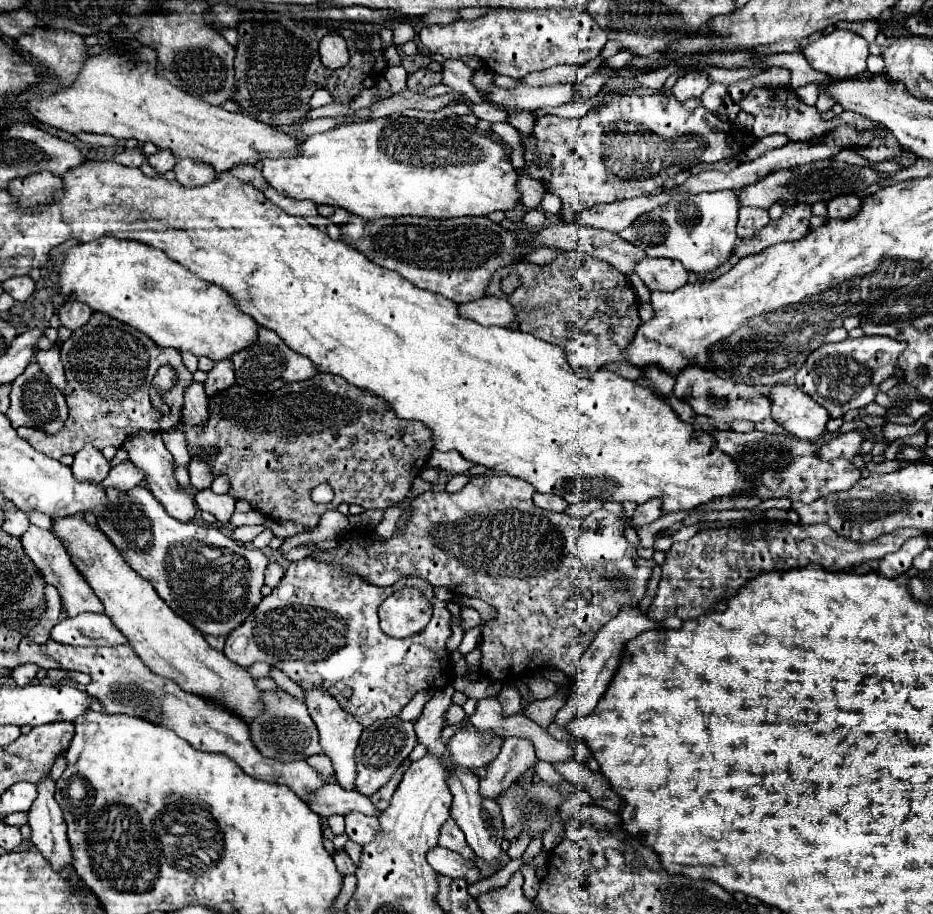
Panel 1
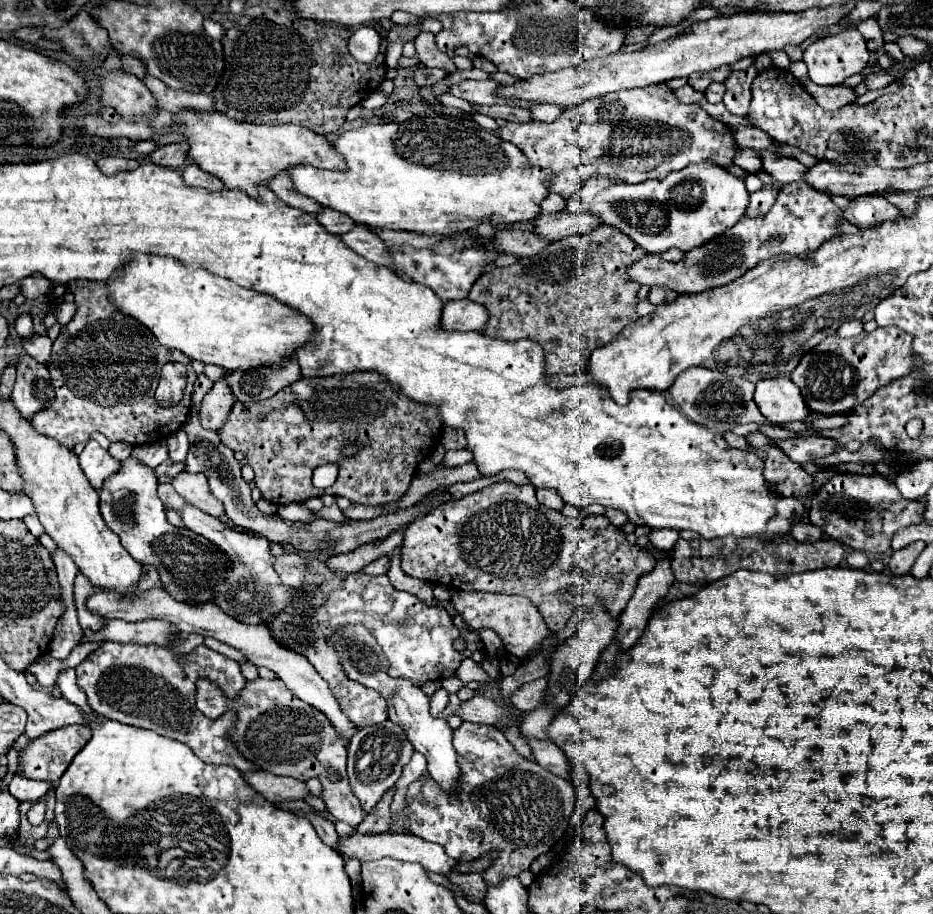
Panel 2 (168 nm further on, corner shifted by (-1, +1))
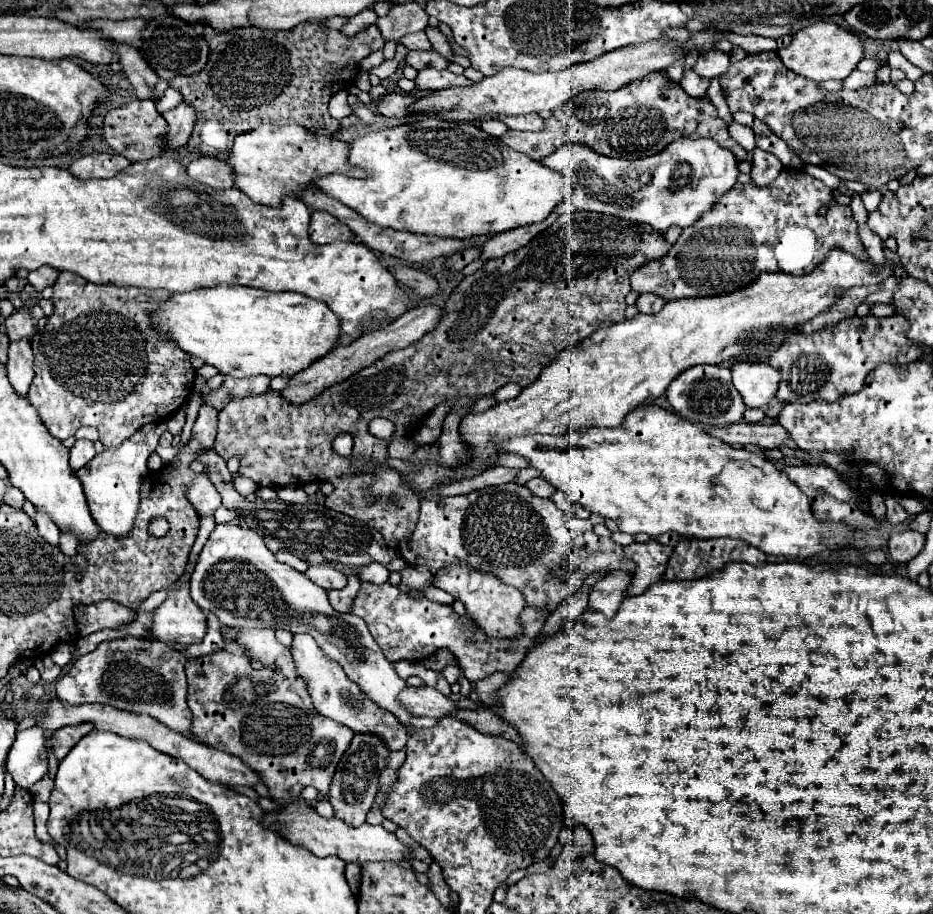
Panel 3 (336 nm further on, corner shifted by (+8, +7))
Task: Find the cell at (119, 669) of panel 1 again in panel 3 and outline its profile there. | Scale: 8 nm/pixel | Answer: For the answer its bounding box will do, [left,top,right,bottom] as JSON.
[55,636,195,740]

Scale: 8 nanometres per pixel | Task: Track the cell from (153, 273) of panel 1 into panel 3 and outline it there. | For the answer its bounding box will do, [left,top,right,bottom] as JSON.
[149,284,339,378]

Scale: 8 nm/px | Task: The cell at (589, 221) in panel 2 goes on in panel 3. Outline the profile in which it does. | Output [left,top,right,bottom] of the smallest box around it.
[481,212,557,260]

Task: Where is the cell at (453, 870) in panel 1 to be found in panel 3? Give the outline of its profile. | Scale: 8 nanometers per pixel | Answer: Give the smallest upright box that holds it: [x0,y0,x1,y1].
[265,802,433,864]

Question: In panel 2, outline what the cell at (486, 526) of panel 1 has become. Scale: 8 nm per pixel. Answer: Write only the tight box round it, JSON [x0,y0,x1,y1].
[402,482,654,632]

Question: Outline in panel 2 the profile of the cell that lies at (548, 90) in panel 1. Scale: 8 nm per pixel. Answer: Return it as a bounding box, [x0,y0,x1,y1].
[448,80,530,108]

